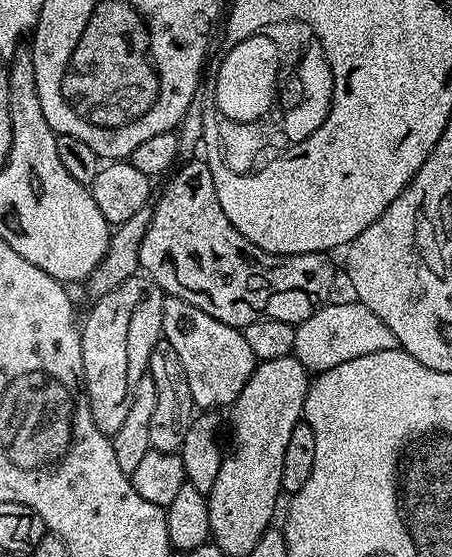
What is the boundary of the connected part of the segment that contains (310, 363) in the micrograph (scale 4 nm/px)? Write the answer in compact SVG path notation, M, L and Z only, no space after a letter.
M350 300L345 304L328 303L307 320L298 323L293 354L306 370L318 374L356 357L398 348L398 340L391 328L383 324L365 305Z

